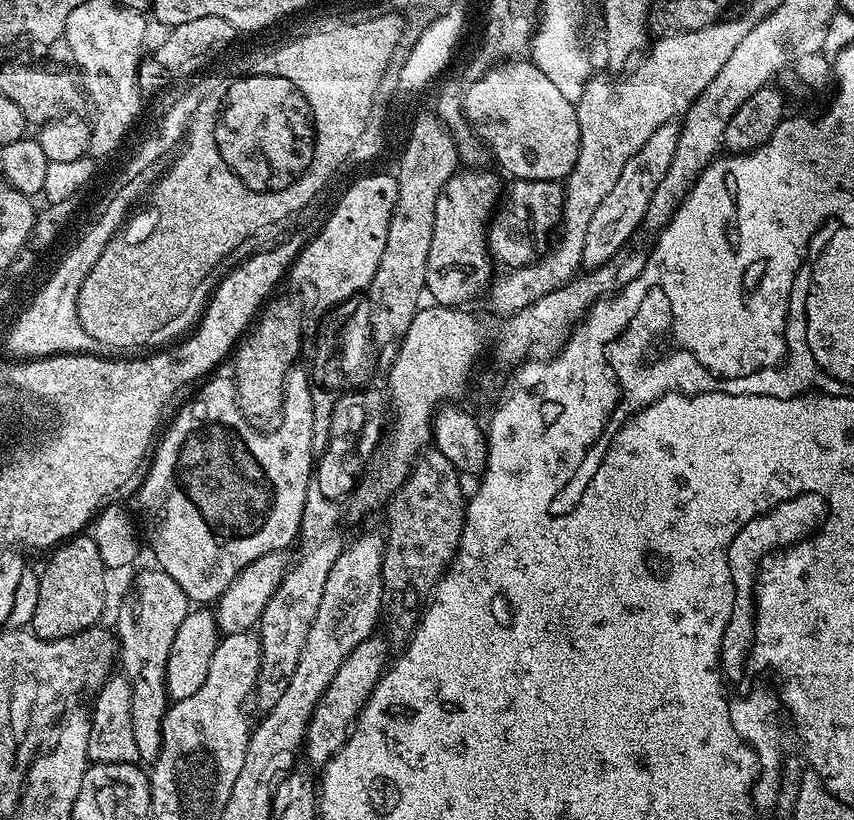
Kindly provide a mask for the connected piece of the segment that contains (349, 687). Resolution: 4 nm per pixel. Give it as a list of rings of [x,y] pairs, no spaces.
[[[373,634],[358,642],[358,646],[354,646],[346,662],[342,662],[338,674],[334,674],[334,682],[326,686],[318,706],[314,706],[314,714],[308,723],[308,733],[304,736],[302,750],[306,756],[308,754],[309,765],[324,765],[330,758],[334,758],[336,751],[348,741],[348,733],[351,732],[353,724],[364,709],[364,703],[370,698],[374,686],[380,680],[380,674],[389,658],[387,642],[379,634]]]

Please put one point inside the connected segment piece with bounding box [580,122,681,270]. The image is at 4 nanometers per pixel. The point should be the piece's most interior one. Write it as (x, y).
(615, 221)

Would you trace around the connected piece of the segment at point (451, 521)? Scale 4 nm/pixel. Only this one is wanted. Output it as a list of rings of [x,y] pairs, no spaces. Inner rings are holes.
[[[432,446],[416,457],[408,480],[386,504],[387,539],[400,540],[396,564],[400,568],[408,568],[408,576],[416,588],[435,585],[456,556],[466,507],[466,492],[464,496],[460,480],[461,473],[457,472],[450,458]]]

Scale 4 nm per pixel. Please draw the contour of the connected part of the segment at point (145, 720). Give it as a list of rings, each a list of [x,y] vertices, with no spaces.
[[[151,567],[137,574],[128,597],[121,602],[120,609],[116,612],[116,628],[114,627],[114,635],[118,641],[118,664],[119,667],[120,664],[124,667],[123,675],[132,687],[130,719],[134,722],[134,739],[138,746],[140,760],[144,762],[156,760],[162,750],[162,722],[170,703],[168,691],[164,685],[166,662],[170,658],[170,646],[174,646],[174,634],[178,634],[178,626],[182,626],[182,618],[186,618],[186,614],[190,611],[190,601],[182,586],[178,586],[178,582],[174,582],[170,574],[160,571],[159,567]]]

